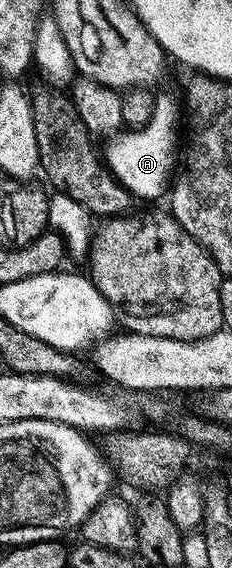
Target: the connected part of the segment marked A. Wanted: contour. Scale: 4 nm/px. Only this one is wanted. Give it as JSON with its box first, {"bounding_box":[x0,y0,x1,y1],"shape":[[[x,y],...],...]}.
{"bounding_box":[105,93,183,201],"shape":[[[165,93],[165,101],[163,101],[163,107],[161,109],[154,109],[154,114],[148,125],[144,128],[131,129],[116,134],[112,141],[107,155],[105,153],[105,163],[112,174],[114,174],[116,180],[132,193],[136,200],[143,201],[157,201],[161,198],[163,200],[170,194],[174,180],[176,178],[175,165],[179,163],[181,155],[181,147],[179,151],[179,131],[183,129],[183,109],[182,106],[177,103],[176,96]]]}

